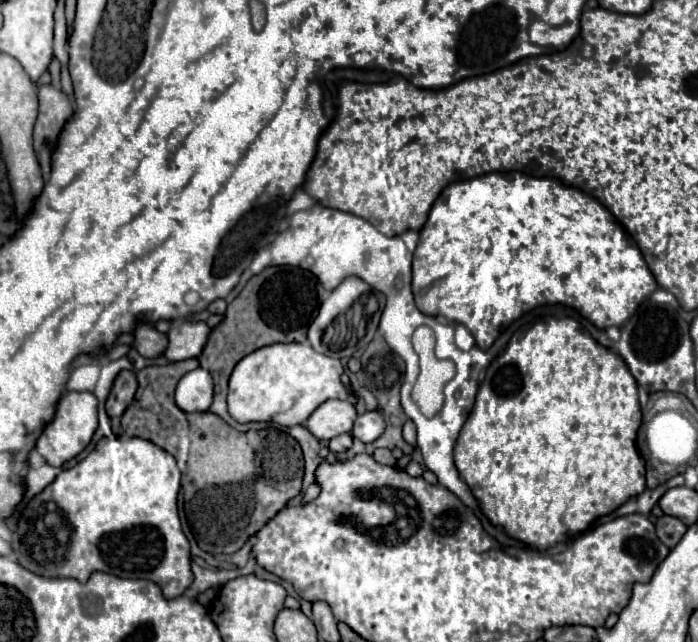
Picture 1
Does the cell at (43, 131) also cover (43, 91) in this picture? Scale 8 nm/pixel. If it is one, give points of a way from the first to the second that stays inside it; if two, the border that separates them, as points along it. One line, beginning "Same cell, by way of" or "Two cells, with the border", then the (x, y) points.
Same cell, by way of (50, 112)

